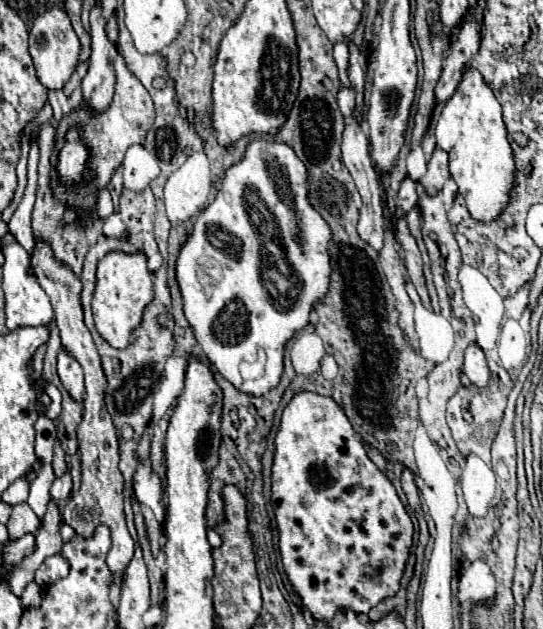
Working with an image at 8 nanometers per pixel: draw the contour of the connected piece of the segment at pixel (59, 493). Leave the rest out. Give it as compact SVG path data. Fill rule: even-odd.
M66 473L66 475L60 477L60 479L56 479L54 485L50 487L50 495L52 495L54 501L66 499L66 497L70 495L70 491L72 491L72 479L70 479L70 473Z

